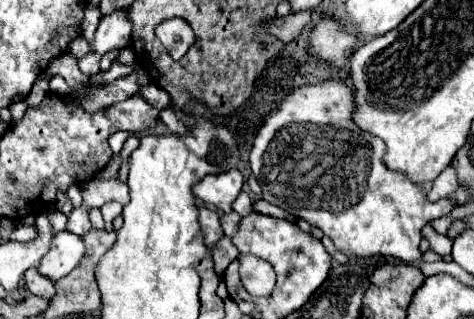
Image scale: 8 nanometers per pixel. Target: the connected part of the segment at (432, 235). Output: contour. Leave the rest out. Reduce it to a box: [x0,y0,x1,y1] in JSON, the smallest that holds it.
[422,225,452,257]

